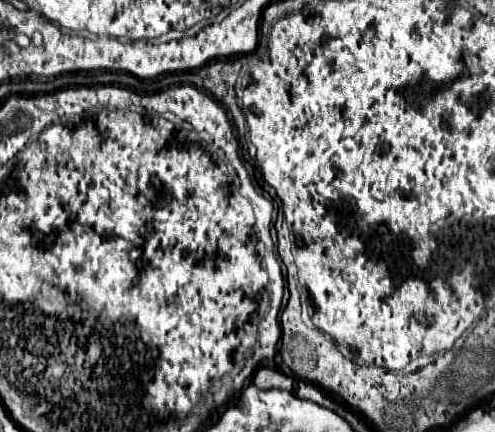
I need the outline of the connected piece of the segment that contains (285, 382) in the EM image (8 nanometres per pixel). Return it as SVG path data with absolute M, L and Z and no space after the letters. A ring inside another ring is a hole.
M263 367L263 369L259 369L255 373L253 383L259 389L263 389L263 391L265 389L287 389L287 391L293 391L293 379L291 377L279 373L275 369L267 369L267 367Z

